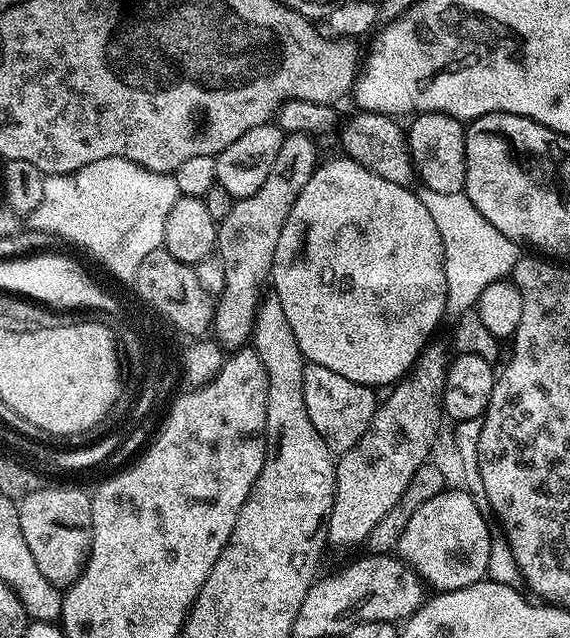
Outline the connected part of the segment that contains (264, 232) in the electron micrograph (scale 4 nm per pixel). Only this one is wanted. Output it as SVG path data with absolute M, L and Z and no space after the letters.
M286 135L283 147L275 155L275 163L271 163L271 171L259 191L255 195L238 197L234 200L227 219L219 222L217 239L233 239L233 277L235 277L235 299L237 303L225 305L225 323L235 327L253 327L253 319L257 314L257 303L263 295L261 284L270 280L275 259L275 247L279 247L279 235L283 231L283 223L287 223L287 215L291 215L291 207L295 207L295 199L299 199L299 191L307 187L307 179L317 170L317 145L309 135Z

